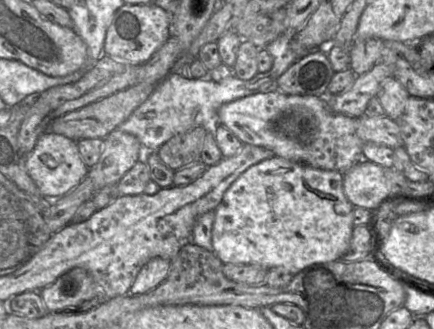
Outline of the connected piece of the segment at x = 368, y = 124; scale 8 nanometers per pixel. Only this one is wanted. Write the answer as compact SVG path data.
M387 115L357 118L357 134L364 142L386 145L393 149L403 146L402 132L397 122Z

